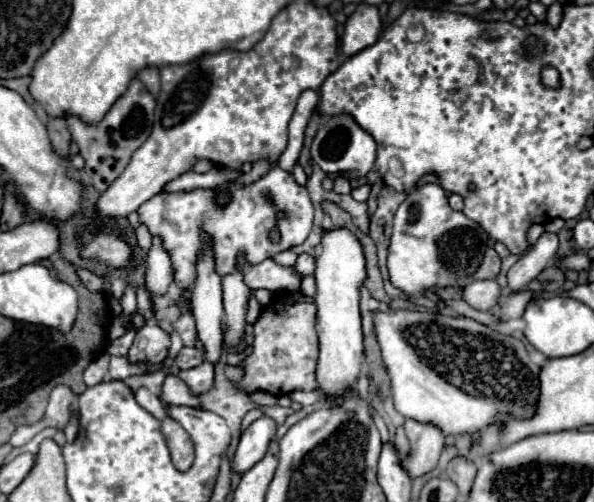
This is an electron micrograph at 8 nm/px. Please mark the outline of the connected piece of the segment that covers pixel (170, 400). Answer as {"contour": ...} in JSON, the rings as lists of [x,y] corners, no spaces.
{"contour":[[[167,375],[163,383],[163,403],[167,405],[187,405],[187,407],[201,407],[199,395],[195,395],[185,381],[175,375]]]}

